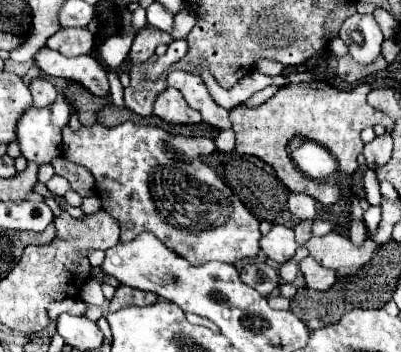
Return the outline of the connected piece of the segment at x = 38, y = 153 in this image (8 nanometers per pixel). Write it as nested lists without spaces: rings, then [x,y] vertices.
[[[63,97],[49,109],[29,107],[17,121],[21,155],[35,163],[51,163],[61,155],[61,129],[67,125],[73,107]]]

